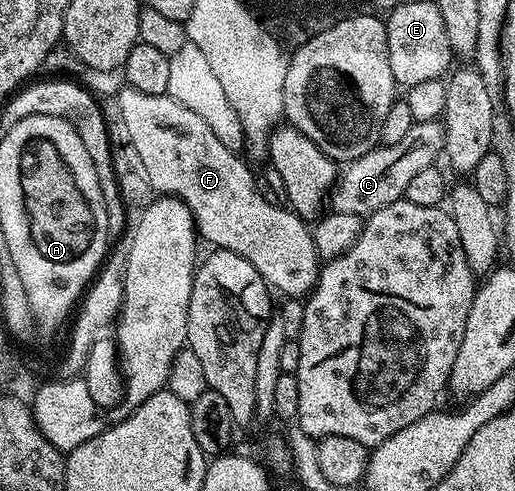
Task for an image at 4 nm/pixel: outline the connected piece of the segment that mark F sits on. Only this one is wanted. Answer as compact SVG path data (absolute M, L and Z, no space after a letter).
M127 85L121 87L116 95L116 111L120 114L120 123L124 126L129 141L132 142L129 143L131 150L136 151L146 165L145 176L149 179L153 192L182 200L194 217L199 238L203 242L205 239L212 243L208 245L213 248L246 257L246 261L250 261L250 265L258 269L269 288L277 292L280 290L284 297L307 296L316 283L316 276L320 274L322 266L321 260L316 258L309 224L287 206L270 205L270 201L265 201L256 188L253 168L248 168L249 164L237 152L226 149L226 145L222 145L222 141L214 137L210 125L206 125L206 121L202 121L198 113L186 109L186 105L174 101L167 93L151 95Z

